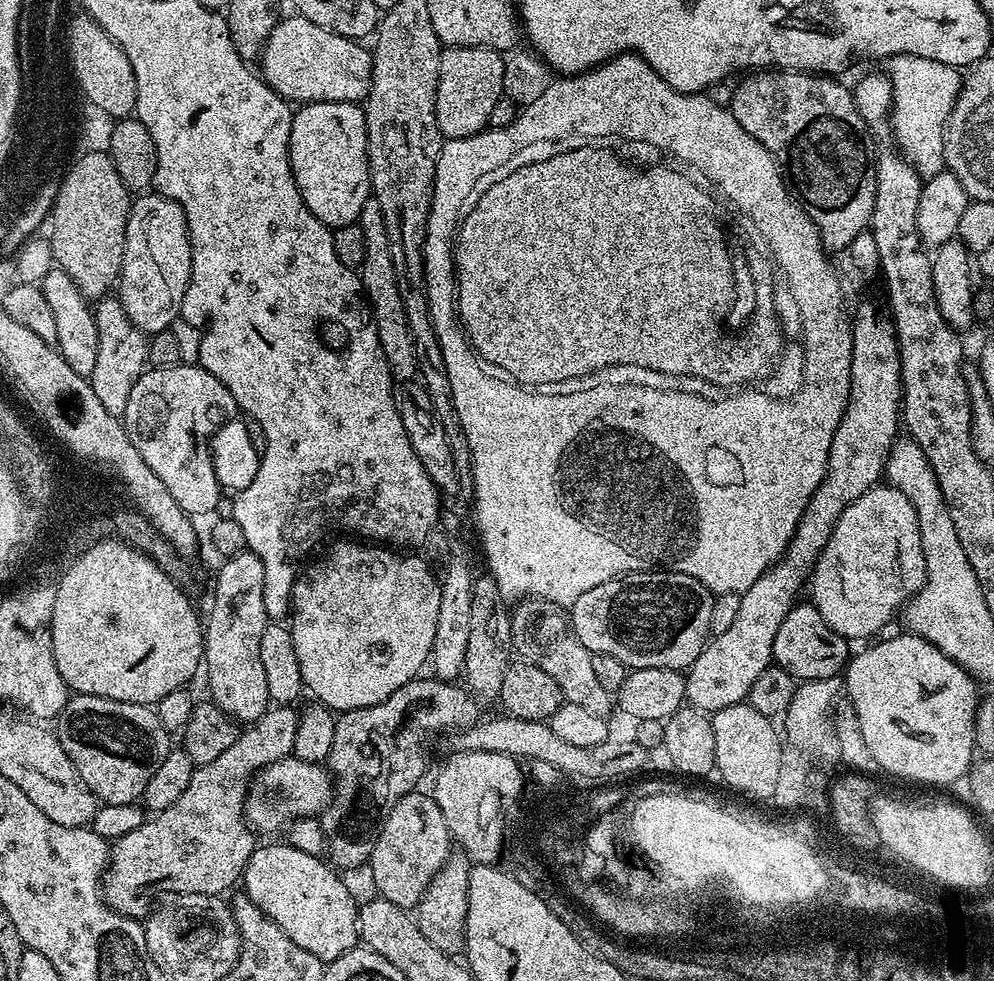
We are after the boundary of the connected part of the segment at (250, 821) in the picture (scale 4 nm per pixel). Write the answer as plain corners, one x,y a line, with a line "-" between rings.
294,755
283,756
278,762
260,769
248,784
244,820
253,832
263,834
276,832
298,820
319,817
329,803
333,784
327,767
302,762

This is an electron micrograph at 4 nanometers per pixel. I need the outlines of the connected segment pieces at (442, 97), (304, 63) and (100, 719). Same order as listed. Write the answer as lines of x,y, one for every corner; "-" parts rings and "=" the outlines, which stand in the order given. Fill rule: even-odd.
482,46
445,47
440,53
436,92
436,116
438,130
444,140
466,138
488,127
490,109
502,99
502,70
504,56
494,48
=
299,14
277,19
258,57
259,75
281,98
297,105
318,102
355,104
368,95
373,53
359,40
334,34
=
73,695
54,721
62,750
100,804
134,804
143,797
146,782
166,762
170,733
147,704
131,704
105,696

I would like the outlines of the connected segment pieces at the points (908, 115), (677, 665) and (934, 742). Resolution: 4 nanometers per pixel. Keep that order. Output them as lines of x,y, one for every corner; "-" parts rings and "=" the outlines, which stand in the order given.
910,54
888,57
886,67
886,75
892,84
890,123
892,136
896,139
895,147
915,166
921,177
945,171
944,130
960,92
961,73
942,62
934,62
934,58
918,58
=
667,570
630,572
626,576
615,576
610,582
602,582
602,586
594,586
594,590
586,590
586,594
582,594
582,598
578,598
578,602
574,602
570,606
570,619
573,632
577,635
578,640
582,642
582,646
588,648
591,653
601,652
602,654
610,654
610,658
618,658
618,662
622,662
625,668
629,670
633,668
675,668
677,670
686,670
698,658
698,654
702,654
704,645
710,639
710,610
712,609
713,599
713,592
706,586
702,586
702,582
698,582
698,578
690,578
690,574
678,574
=
903,634
904,636
892,636
889,640
880,640
877,639
875,642
877,644
869,643
867,646
869,648
864,648
860,653
853,655
851,659
849,659
843,673
842,673
842,688
846,693
848,692
848,700
852,703
852,712
856,715
858,720
858,724
860,726
860,736
864,739
864,744
868,747
868,752
872,755
873,760
876,762
877,766
880,768
885,768
886,771
889,772
892,776
897,776
900,780
913,780
916,784
952,784
955,780
963,781
965,777
967,777
973,763
974,757
972,757
972,752
975,753
977,751
976,747
976,705
978,703
978,695
976,696
976,688
978,688
977,681
973,680
971,674
969,674
966,670
962,670
962,666
958,666
958,662
954,662
950,658
946,658
946,654
942,654
942,650
938,650
938,646
934,646
930,642
926,642
926,638
922,638
921,636
913,636
911,634

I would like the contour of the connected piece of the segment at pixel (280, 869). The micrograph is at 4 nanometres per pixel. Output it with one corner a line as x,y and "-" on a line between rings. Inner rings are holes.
261,843
252,851
252,857
248,859
248,865
244,868
242,892
243,895
249,896
254,906
258,906
262,914
269,916
294,943
302,946
302,950
310,950
314,958
331,962
352,951
358,944
358,900
352,897
351,890
336,876
339,876
337,869
329,866
321,857
302,854
302,850
298,850
293,844

